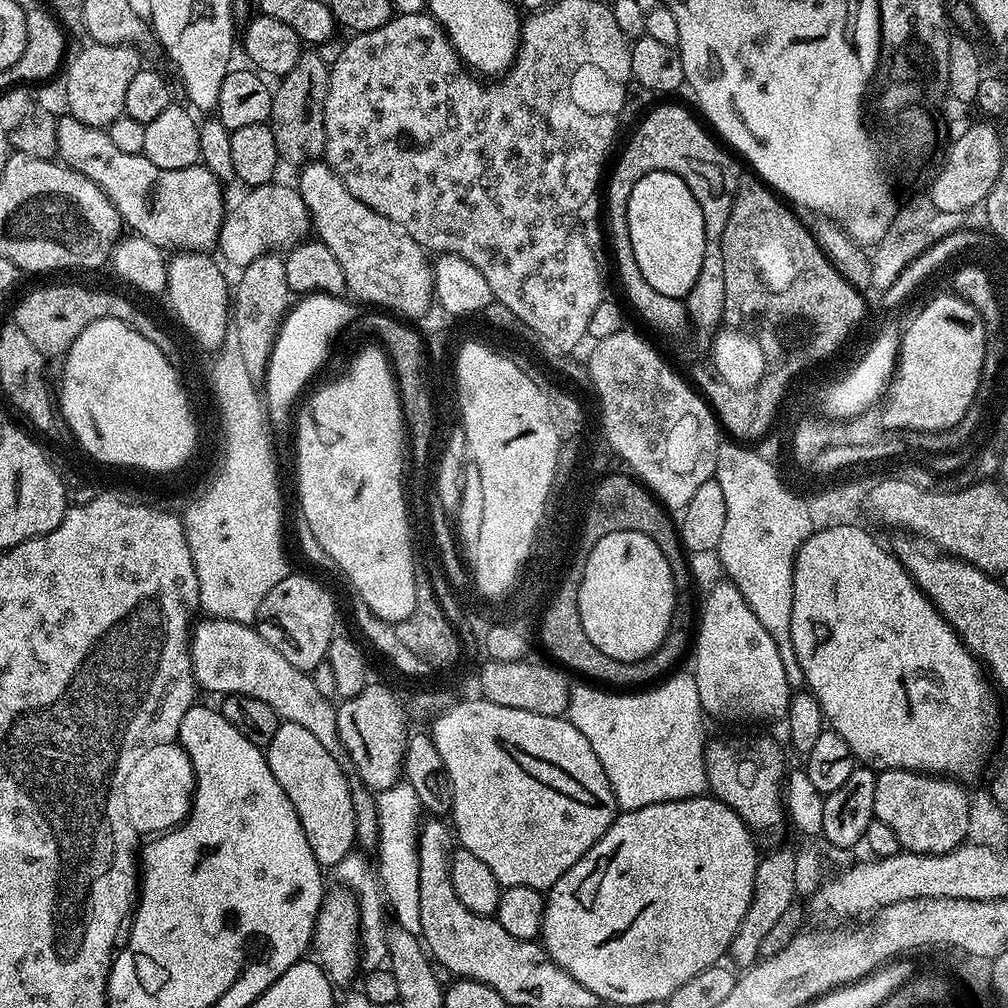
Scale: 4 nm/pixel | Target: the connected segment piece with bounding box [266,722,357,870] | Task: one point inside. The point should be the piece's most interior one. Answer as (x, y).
(318, 789)

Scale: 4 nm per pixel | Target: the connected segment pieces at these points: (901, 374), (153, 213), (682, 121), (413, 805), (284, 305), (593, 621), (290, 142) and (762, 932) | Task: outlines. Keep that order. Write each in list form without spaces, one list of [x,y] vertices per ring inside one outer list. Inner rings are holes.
[[[955,294],[936,296],[909,324],[903,329],[899,359],[896,369],[883,397],[884,409],[878,417],[885,429],[896,429],[897,432],[946,431],[962,421],[972,403],[978,400],[981,391],[980,378],[984,373],[984,347],[986,336],[984,322],[979,310],[970,302]],[[936,340],[940,340],[940,356],[936,356]],[[936,400],[940,400],[940,424],[936,424]]]
[[[65,115],[57,123],[57,153],[65,168],[72,168],[78,174],[90,178],[114,202],[121,221],[128,224],[133,233],[142,236],[163,250],[183,250],[186,252],[208,252],[218,244],[218,230],[224,225],[226,203],[222,182],[204,164],[197,162],[182,170],[162,170],[142,154],[126,154],[119,146],[110,142],[107,131],[94,126],[86,126],[71,115]]]
[[[659,104],[644,112],[639,123],[631,129],[632,137],[629,138],[624,153],[616,156],[614,160],[619,168],[648,168],[651,172],[673,172],[678,174],[678,178],[682,178],[682,182],[688,183],[688,168],[732,168],[737,162],[717,143],[713,133],[699,119],[696,121],[682,105]]]
[[[408,781],[399,783],[377,793],[376,809],[379,820],[378,876],[387,900],[390,902],[396,916],[395,923],[408,931],[419,929],[419,889],[418,886],[418,852],[417,838],[422,823],[423,808]]]
[[[279,253],[260,255],[241,269],[232,294],[232,326],[236,340],[234,346],[254,380],[261,379],[268,369],[273,344],[279,327],[292,304],[292,291],[286,279],[284,259]]]
[[[618,530],[599,538],[586,558],[586,570],[578,592],[580,625],[610,658],[629,664],[641,660],[660,648],[672,614],[678,607],[678,589],[672,580],[670,562],[646,534]]]
[[[301,51],[298,62],[294,62],[294,70],[279,77],[272,94],[272,114],[270,123],[274,142],[280,151],[281,161],[288,160],[295,166],[303,166],[323,157],[326,142],[326,126],[324,125],[324,103],[328,93],[329,61],[319,56],[319,51]]]
[[[780,848],[777,852],[768,852],[756,861],[754,874],[754,894],[750,898],[750,910],[746,910],[746,918],[742,918],[742,926],[738,926],[738,934],[730,942],[726,956],[737,969],[752,967],[761,959],[761,945],[765,935],[776,925],[790,904],[798,900],[794,882],[796,852],[791,848]]]

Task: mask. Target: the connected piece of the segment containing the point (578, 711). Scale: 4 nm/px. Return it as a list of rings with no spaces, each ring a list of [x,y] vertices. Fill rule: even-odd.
[[[688,670],[679,672],[647,690],[605,690],[588,682],[580,682],[577,688],[575,685],[569,691],[566,718],[575,728],[582,730],[594,754],[598,754],[598,762],[602,762],[602,770],[606,770],[606,778],[620,812],[642,810],[642,806],[654,806],[658,802],[703,796],[709,791],[704,761],[706,713],[699,702],[693,673]]]

